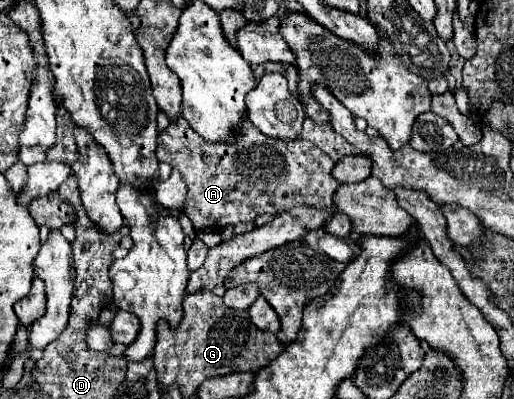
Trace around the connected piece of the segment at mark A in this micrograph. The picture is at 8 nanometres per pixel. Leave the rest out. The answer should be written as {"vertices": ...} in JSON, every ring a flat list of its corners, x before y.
{"vertices":[[176,119,158,135,156,157,180,171,188,189,182,211,196,231,248,223,258,215,278,215,296,205,330,207,338,187,332,177,334,161,314,143,270,139,252,127,248,119,244,119,238,139,230,145,206,143,190,129,186,119]]}

